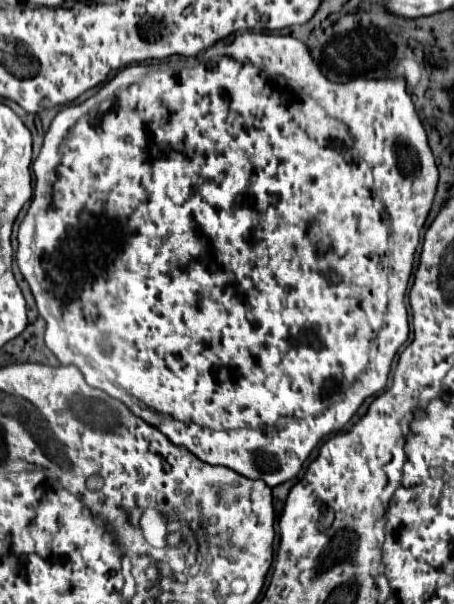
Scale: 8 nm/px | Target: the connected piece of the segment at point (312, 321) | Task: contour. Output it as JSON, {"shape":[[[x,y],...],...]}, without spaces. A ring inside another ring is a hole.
{"shape":[[[238,33],[236,39],[228,45],[214,45],[210,47],[204,55],[200,55],[200,61],[194,67],[182,67],[182,69],[172,69],[172,67],[162,67],[162,65],[134,65],[134,67],[126,67],[122,71],[118,71],[94,97],[90,97],[88,101],[84,101],[82,105],[76,107],[66,107],[62,111],[56,113],[56,117],[50,123],[50,129],[44,135],[44,145],[40,155],[36,157],[32,169],[36,175],[36,185],[34,185],[34,197],[30,203],[30,209],[24,217],[24,221],[20,223],[18,229],[18,253],[16,253],[16,263],[20,267],[20,273],[24,275],[24,279],[28,281],[36,305],[38,305],[38,313],[44,317],[44,321],[48,323],[46,329],[46,345],[52,345],[54,353],[68,353],[68,357],[58,357],[58,365],[48,365],[48,367],[66,367],[66,365],[78,365],[78,369],[82,371],[84,379],[88,381],[88,385],[98,387],[102,391],[106,391],[110,397],[122,401],[126,407],[130,407],[130,411],[144,419],[148,425],[156,427],[160,433],[164,433],[174,445],[178,447],[186,447],[192,455],[196,455],[200,461],[210,463],[210,465],[222,465],[228,467],[248,479],[262,479],[268,487],[276,487],[292,477],[298,475],[298,471],[302,469],[302,463],[308,459],[308,455],[312,453],[312,449],[328,435],[338,433],[346,427],[346,423],[356,415],[358,407],[372,395],[376,395],[378,391],[382,391],[386,387],[386,379],[390,373],[390,365],[392,359],[398,351],[398,343],[402,345],[408,339],[408,315],[406,315],[406,305],[404,305],[404,293],[406,293],[406,285],[408,285],[408,277],[412,273],[412,261],[414,261],[414,251],[418,247],[418,239],[420,239],[420,229],[424,227],[424,221],[430,213],[432,207],[432,199],[434,199],[434,191],[436,191],[436,183],[438,183],[438,169],[434,163],[434,155],[428,147],[426,141],[426,131],[414,111],[414,103],[410,99],[410,95],[406,93],[404,87],[404,79],[396,77],[395,79],[370,79],[366,77],[356,77],[350,83],[338,83],[324,79],[324,75],[320,73],[318,63],[312,59],[310,51],[306,49],[306,45],[302,45],[298,39],[290,37],[290,35],[262,35],[262,33]],[[66,315],[74,315],[74,329],[72,323],[68,321]]]}

